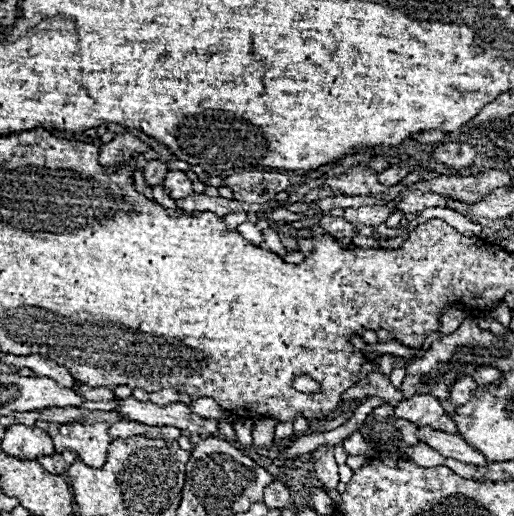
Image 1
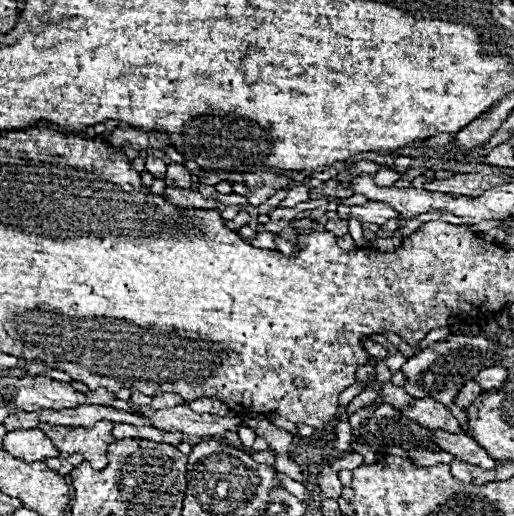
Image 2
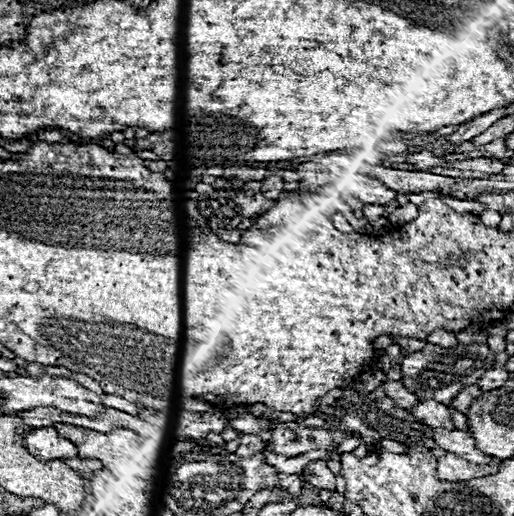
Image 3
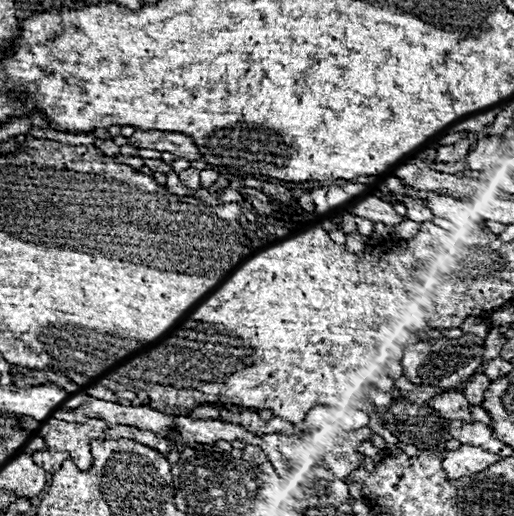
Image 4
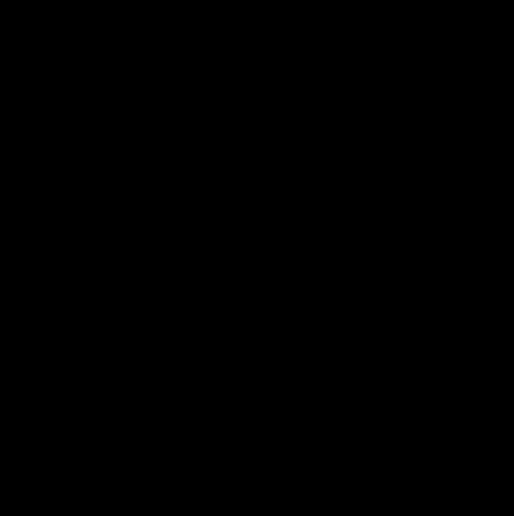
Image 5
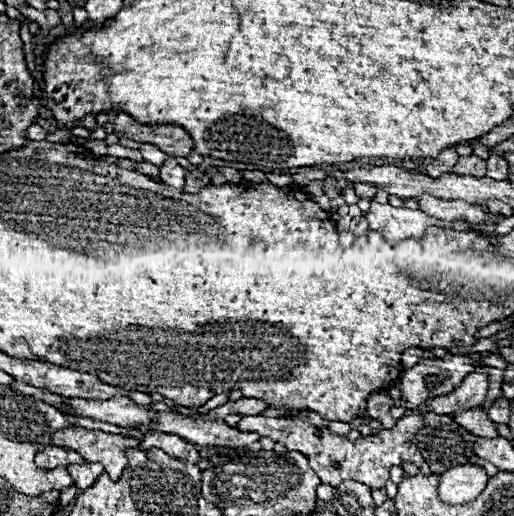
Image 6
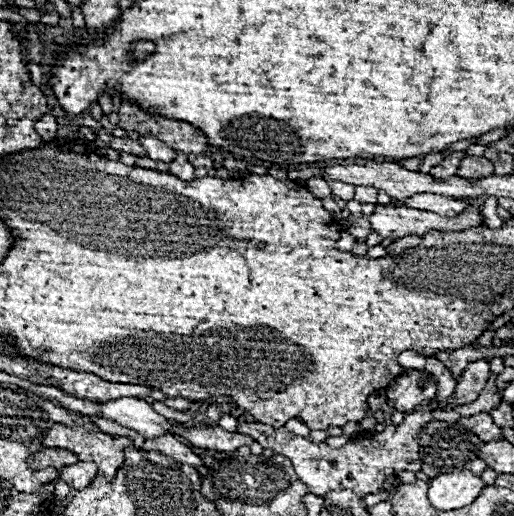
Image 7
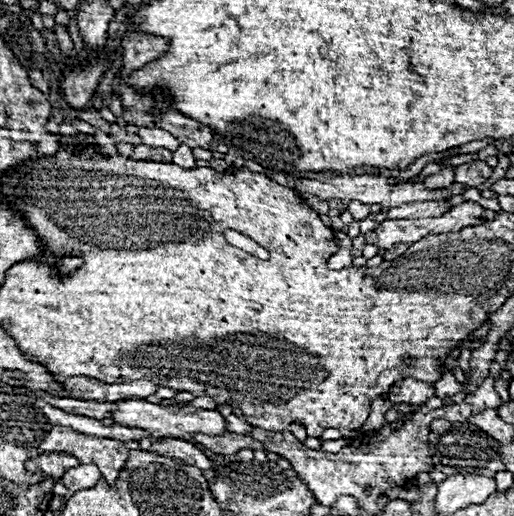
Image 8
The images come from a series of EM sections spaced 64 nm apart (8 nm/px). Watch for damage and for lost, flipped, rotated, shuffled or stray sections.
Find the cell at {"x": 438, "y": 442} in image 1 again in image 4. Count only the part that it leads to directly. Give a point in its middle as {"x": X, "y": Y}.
{"x": 477, "y": 435}

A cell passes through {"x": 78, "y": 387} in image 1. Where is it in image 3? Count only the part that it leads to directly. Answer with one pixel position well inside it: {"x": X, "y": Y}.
{"x": 110, "y": 401}

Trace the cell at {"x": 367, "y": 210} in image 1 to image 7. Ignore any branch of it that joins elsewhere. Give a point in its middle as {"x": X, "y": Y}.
{"x": 392, "y": 222}

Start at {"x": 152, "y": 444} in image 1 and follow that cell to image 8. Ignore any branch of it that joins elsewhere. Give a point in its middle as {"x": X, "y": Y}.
{"x": 162, "y": 503}

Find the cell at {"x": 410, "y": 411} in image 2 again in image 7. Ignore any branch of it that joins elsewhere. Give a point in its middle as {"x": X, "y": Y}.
{"x": 481, "y": 424}

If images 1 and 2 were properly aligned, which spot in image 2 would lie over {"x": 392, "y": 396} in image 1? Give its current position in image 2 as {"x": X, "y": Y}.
{"x": 392, "y": 396}

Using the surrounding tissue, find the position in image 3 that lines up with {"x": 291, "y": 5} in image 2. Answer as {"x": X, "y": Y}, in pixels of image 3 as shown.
{"x": 276, "y": 6}

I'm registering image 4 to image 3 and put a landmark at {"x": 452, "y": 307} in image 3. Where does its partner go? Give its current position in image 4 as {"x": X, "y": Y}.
{"x": 448, "y": 298}

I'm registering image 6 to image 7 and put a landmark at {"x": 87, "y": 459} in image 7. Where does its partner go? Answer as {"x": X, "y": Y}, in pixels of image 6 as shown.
{"x": 95, "y": 461}

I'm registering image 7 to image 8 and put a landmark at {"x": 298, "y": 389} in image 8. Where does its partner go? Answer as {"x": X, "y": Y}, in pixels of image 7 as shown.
{"x": 295, "y": 382}

